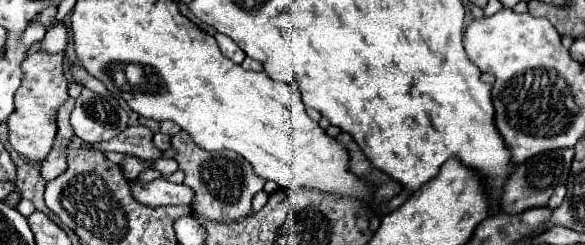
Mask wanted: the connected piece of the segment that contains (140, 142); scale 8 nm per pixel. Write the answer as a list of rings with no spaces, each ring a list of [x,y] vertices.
[[[144,125],[138,127],[126,127],[116,139],[110,139],[108,143],[94,145],[98,151],[118,151],[126,155],[136,155],[140,159],[160,159],[162,151],[154,147],[152,143],[152,131]]]

